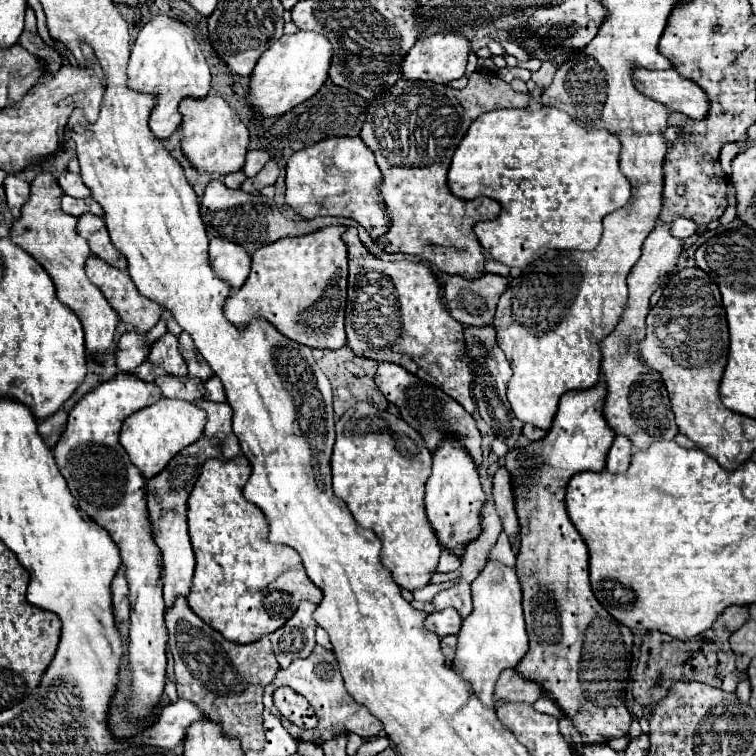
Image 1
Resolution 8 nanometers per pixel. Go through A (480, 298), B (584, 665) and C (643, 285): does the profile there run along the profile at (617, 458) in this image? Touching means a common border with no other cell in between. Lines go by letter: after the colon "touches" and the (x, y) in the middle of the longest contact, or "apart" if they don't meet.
A: apart
B: touches (608, 451)
C: touches (628, 438)

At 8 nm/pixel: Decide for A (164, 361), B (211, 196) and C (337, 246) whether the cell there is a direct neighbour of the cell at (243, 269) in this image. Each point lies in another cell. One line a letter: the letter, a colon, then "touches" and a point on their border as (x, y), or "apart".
A: apart
B: touches (232, 242)
C: touches (248, 275)

